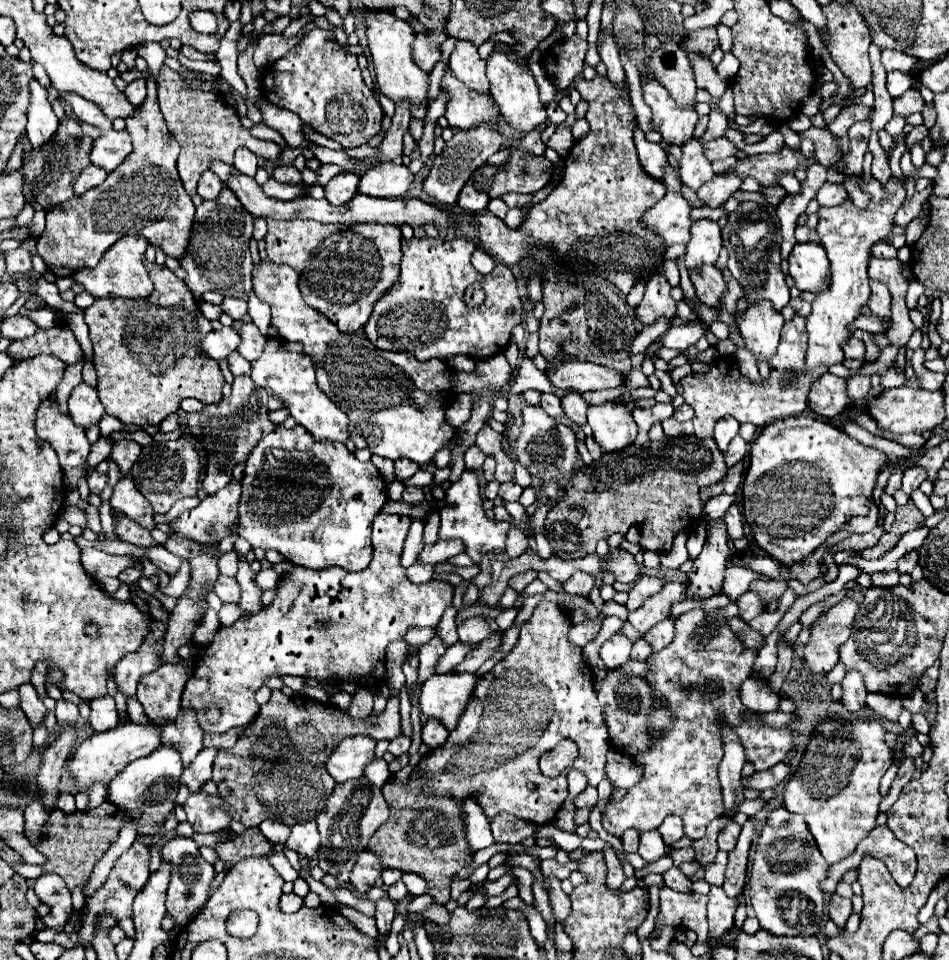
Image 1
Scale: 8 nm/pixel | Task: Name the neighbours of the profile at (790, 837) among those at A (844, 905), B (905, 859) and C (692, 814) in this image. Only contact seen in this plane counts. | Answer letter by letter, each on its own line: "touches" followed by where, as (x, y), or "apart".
A: touches (826, 907)
B: touches (824, 880)
C: apart

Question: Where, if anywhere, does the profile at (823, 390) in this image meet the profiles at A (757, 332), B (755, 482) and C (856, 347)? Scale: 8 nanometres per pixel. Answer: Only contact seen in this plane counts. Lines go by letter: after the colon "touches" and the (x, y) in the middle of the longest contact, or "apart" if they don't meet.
A: apart
B: touches (821, 418)
C: apart

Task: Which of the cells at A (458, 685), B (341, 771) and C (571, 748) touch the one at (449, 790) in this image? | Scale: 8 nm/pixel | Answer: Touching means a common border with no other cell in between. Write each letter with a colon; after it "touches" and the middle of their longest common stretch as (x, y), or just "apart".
A: touches (466, 705)
B: apart
C: touches (552, 748)

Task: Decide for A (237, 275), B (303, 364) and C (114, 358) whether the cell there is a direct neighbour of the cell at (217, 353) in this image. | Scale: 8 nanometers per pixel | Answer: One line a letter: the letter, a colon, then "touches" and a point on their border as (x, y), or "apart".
A: apart
B: apart
C: touches (201, 354)

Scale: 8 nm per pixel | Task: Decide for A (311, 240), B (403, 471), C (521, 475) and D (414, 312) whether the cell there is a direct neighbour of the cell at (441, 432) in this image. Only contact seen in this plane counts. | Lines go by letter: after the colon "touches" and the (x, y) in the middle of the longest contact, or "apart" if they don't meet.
A: touches (307, 303)
B: touches (409, 459)
C: apart
D: touches (400, 351)

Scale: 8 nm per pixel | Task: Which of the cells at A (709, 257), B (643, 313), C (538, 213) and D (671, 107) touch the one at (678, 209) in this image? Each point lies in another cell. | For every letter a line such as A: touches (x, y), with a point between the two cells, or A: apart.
A: touches (690, 233)
B: apart
C: touches (649, 229)
D: apart

